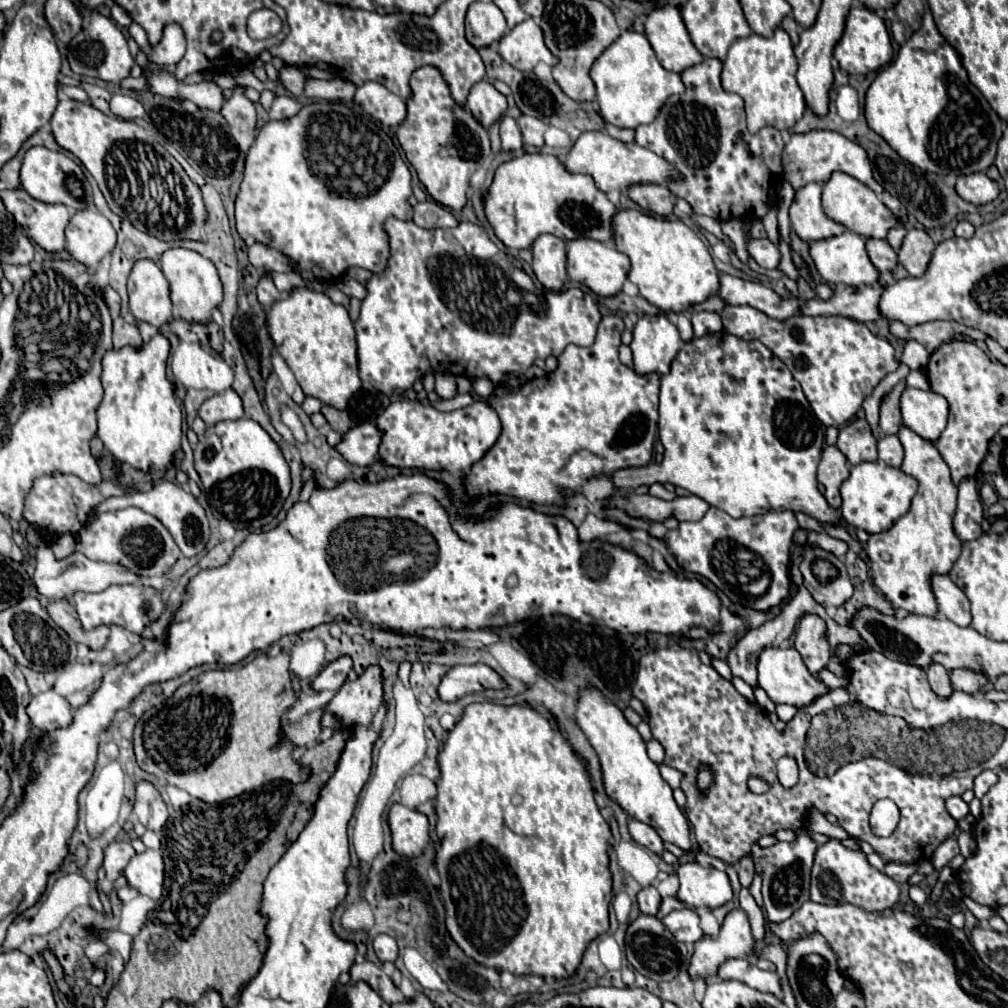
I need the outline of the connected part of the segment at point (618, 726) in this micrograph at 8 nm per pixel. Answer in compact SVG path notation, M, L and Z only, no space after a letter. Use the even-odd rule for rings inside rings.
M584 690L576 704L576 720L598 754L608 798L614 800L632 820L652 826L664 842L676 844L682 850L690 850L692 842L688 820L674 802L672 788L662 780L658 764L648 758L646 742L638 730L626 722L624 714L610 702L604 702L600 690Z

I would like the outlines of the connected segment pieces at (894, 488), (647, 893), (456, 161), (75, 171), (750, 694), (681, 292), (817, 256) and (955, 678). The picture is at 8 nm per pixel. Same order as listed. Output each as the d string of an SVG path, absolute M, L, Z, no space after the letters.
M860 462L850 470L850 478L842 484L842 518L846 524L868 534L886 532L910 510L910 502L918 490L918 480L884 462Z
M654 886L642 888L638 892L638 908L640 908L642 914L656 916L658 914L658 908L660 908L660 902L662 902L662 896L658 894L658 890Z
M432 66L418 68L412 78L412 98L406 100L408 114L400 124L396 138L414 166L420 182L426 186L428 194L442 206L460 212L466 206L466 190L470 176L484 166L490 158L490 140L488 130L484 130L466 108L456 106L448 94L446 82L440 78L440 72Z
M34 146L26 152L22 170L20 170L20 186L36 200L46 204L64 204L66 208L82 210L92 206L92 188L82 172L82 168L66 154L48 150L44 146Z
M734 678L734 680L732 680L732 684L734 684L734 688L736 688L736 690L738 690L738 692L740 692L740 694L750 702L750 704L756 704L754 690L752 690L752 688L742 680L742 678Z
M618 210L616 218L614 218L614 242L616 242L616 248L620 252L624 252L632 262L628 280L638 286L642 298L646 298L652 306L656 306L662 312L688 312L694 304L708 300L712 294L716 294L720 290L718 270L714 268L708 248L696 236L696 232L680 220L670 222L664 218L654 218L654 216L642 214L638 210Z
M844 232L836 238L828 238L824 242L812 242L810 244L810 256L814 260L816 270L828 284L846 284L846 286L872 286L878 280L878 270L872 266L868 254L866 254L866 244L864 238L854 234L854 232Z
M952 670L950 680L956 688L962 688L964 692L980 692L982 686L988 682L984 674L972 674L972 670Z

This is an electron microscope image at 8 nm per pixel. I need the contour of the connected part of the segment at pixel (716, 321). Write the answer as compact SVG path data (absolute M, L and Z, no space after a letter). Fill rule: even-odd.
M694 312L692 314L692 326L694 326L694 336L706 336L714 332L722 332L722 320L714 312Z

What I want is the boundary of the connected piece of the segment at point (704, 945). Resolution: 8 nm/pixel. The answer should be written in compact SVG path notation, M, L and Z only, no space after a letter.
M734 908L734 910L730 910L726 914L726 918L724 918L724 922L720 926L720 932L716 936L704 936L700 942L694 944L690 966L688 966L688 976L692 980L716 978L720 964L724 964L728 958L746 958L746 956L752 956L754 954L754 946L756 946L756 940L754 940L752 930L750 930L748 914L742 908Z

